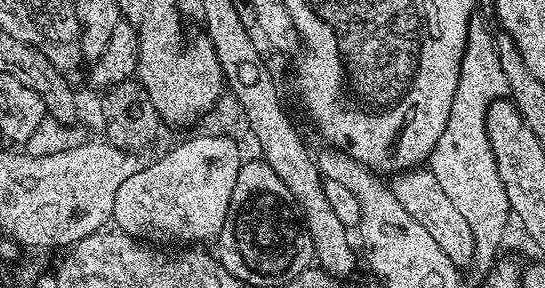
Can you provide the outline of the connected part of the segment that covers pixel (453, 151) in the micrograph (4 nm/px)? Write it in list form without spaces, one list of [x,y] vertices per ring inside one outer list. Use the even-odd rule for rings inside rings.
[[[474,17],[469,21],[457,92],[451,101],[443,133],[428,157],[427,167],[467,221],[471,237],[475,239],[473,263],[481,269],[488,268],[498,258],[497,250],[505,239],[505,226],[509,219],[511,223],[507,189],[503,189],[503,181],[499,181],[499,171],[485,132],[487,109],[508,94],[507,77],[503,77],[503,65],[499,65],[494,32],[489,32],[488,25],[480,17]]]

